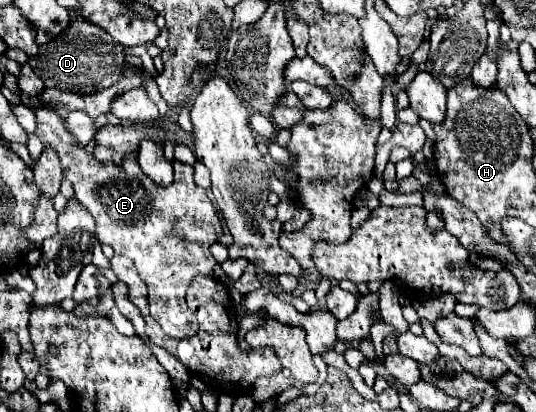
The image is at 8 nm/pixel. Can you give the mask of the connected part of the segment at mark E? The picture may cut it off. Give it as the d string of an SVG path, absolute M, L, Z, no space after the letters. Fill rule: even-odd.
M38 107L38 109L34 109L34 115L36 115L36 123L38 123L36 135L40 137L40 141L44 145L46 143L54 145L54 149L60 155L64 177L70 179L76 189L76 201L80 201L80 205L84 209L88 209L88 213L96 219L98 241L102 245L110 245L116 255L126 255L128 259L132 259L138 269L138 275L146 281L150 315L160 323L164 333L170 337L184 339L184 337L194 335L198 331L198 321L196 321L196 315L188 309L184 295L194 277L198 277L198 275L212 277L218 261L212 257L210 245L216 241L218 233L222 233L222 223L216 213L216 207L212 205L208 193L194 183L194 169L190 165L173 160L174 182L170 187L160 187L160 185L152 183L144 173L132 175L132 171L138 169L134 155L128 155L128 163L124 163L120 167L116 167L116 165L104 167L104 163L94 159L94 155L86 153L86 149L80 147L76 143L76 139L72 139L72 133L68 131L68 127L64 127L64 121L58 115L54 115L54 111L50 111L46 107Z

